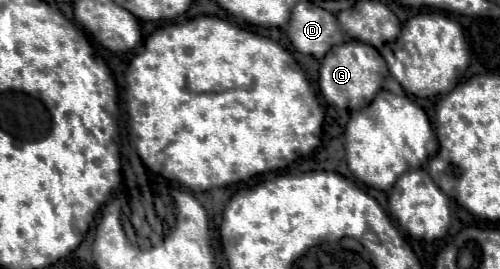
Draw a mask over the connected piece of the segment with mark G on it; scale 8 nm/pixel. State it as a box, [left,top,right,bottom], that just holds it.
[320,40,388,109]

